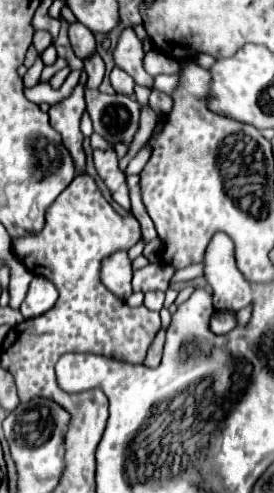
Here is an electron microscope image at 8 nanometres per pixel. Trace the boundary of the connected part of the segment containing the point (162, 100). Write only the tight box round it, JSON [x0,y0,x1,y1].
[149,90,173,114]

